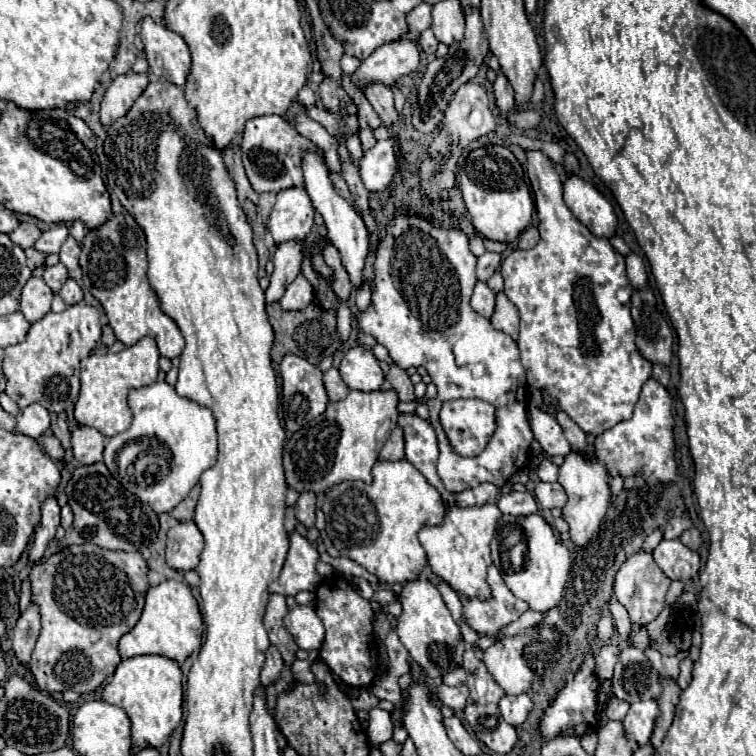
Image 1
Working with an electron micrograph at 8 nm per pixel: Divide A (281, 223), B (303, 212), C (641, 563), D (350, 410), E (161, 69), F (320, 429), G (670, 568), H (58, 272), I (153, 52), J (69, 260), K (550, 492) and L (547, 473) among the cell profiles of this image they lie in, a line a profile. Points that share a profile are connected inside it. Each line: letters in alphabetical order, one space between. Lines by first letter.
A B
C
D F
E I
G
H
J
K
L

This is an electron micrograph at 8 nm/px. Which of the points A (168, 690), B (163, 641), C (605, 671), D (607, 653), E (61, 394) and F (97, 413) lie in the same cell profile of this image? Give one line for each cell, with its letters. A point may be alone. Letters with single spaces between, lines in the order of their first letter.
A
B
C D
E
F

